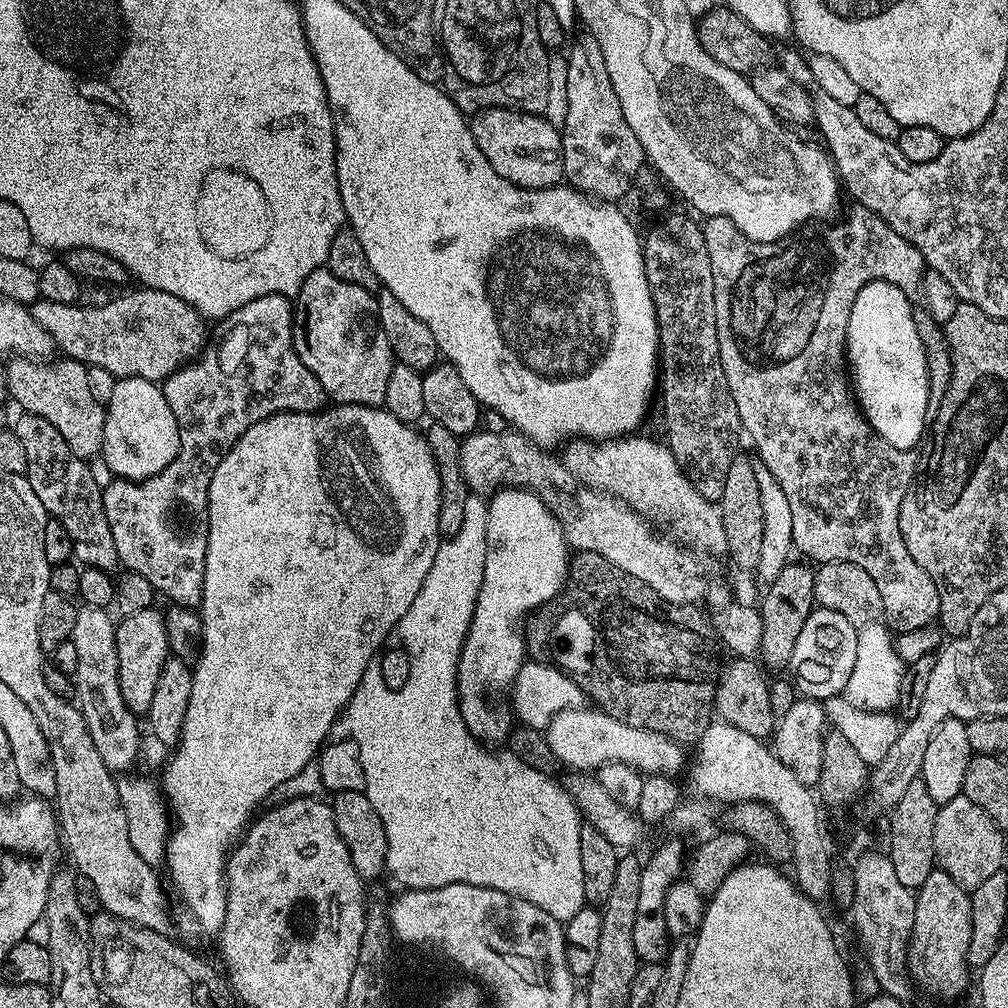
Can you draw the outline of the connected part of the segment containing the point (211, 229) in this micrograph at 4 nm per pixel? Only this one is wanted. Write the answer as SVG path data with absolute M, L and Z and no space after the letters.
M212 164L212 168L204 168L200 184L196 184L192 220L196 220L200 244L216 260L224 260L224 264L248 264L248 260L256 260L272 244L272 232L276 232L276 208L272 208L264 184L248 168L236 168L236 164Z

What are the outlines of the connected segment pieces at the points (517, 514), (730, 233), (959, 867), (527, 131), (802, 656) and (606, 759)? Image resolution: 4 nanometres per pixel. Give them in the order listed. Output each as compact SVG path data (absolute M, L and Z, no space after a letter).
M502 488L487 503L489 517L486 521L485 572L481 582L481 589L478 590L473 618L469 624L469 630L465 636L465 642L458 658L458 666L456 667L456 698L460 702L462 718L468 723L468 728L472 731L473 736L484 742L492 742L488 740L502 740L504 742L509 739L509 735L514 728L514 713L508 691L512 687L518 670L526 663L526 641L524 638L526 614L539 608L541 604L549 604L551 600L556 599L560 592L562 592L560 589L560 578L566 576L564 575L564 554L569 550L569 547L564 537L562 526L556 521L552 511L541 502L540 497L536 493L530 492L526 488Z
M852 206L852 209L845 214L841 220L833 219L831 222L809 222L802 228L797 228L795 233L790 236L785 236L782 240L775 240L774 242L754 242L750 238L746 238L746 234L742 234L742 230L738 230L738 226L734 226L734 222L730 222L730 218L725 216L709 216L703 221L702 227L704 229L704 237L706 238L706 254L710 254L710 274L714 274L714 314L716 315L716 325L718 326L718 350L720 351L720 357L722 358L722 370L726 370L726 382L730 386L730 394L734 398L734 406L738 406L738 418L740 419L741 429L752 439L753 444L756 446L755 455L761 456L763 467L770 470L770 474L774 474L774 478L778 482L778 486L782 486L782 490L786 493L786 499L790 501L790 515L792 525L794 525L794 538L792 539L795 551L801 552L801 557L807 558L809 561L815 562L817 565L829 564L835 560L841 560L842 562L850 562L851 564L857 564L862 566L862 570L866 570L866 574L870 574L870 578L874 578L874 586L878 586L878 594L882 598L882 612L886 617L887 623L891 625L893 629L900 632L909 632L910 630L918 630L919 628L929 627L939 617L940 614L940 595L938 590L934 586L934 582L930 578L930 574L926 574L926 570L922 570L922 566L918 566L918 562L914 562L914 558L910 554L910 550L906 550L906 542L902 538L902 530L900 529L900 511L902 510L902 500L910 496L913 491L912 480L917 479L918 476L918 456L915 451L907 452L906 450L898 450L894 446L890 446L890 442L883 440L879 434L872 429L870 422L864 417L863 412L860 410L860 405L854 395L853 389L850 387L850 376L846 371L846 345L848 342L848 323L850 322L850 310L854 306L854 298L858 298L858 290L862 290L862 286L866 286L870 282L875 280L885 280L890 282L894 286L898 286L898 290L902 290L902 294L906 294L906 298L912 303L912 313L914 314L914 326L918 326L918 338L922 338L924 343L924 349L926 350L926 358L928 359L928 402L929 405L939 405L940 400L946 394L946 386L950 382L951 374L951 352L948 349L947 339L944 336L944 329L935 318L930 314L930 310L926 310L923 306L924 303L924 274L926 271L926 265L922 254L915 246L911 244L906 238L902 238L902 234L895 232L888 223L882 218L878 218L878 214L874 214L869 208L863 206Z
M963 794L950 798L950 802L939 805L936 810L934 822L934 850L936 851L936 863L944 872L958 882L958 886L973 889L986 881L986 878L1005 867L1004 863L1004 836L1005 833L982 810L970 802Z
M486 108L471 117L470 127L478 142L478 150L486 154L490 166L498 170L519 188L551 188L561 183L564 176L564 157L562 156L561 129L551 125L543 115L534 112L517 112L515 108Z
M813 607L810 618L794 642L791 675L801 697L809 700L824 700L839 696L844 691L846 682L850 682L850 670L854 670L854 658L858 658L858 628L851 624L842 614L822 608Z
M592 706L562 710L548 723L546 735L555 759L560 764L564 763L565 769L568 770L595 770L610 762L622 762L623 764L629 764L632 768L637 768L642 774L672 776L684 764L685 749L677 744L675 740L662 735L661 732L630 726L626 722L614 718L611 713L599 711Z

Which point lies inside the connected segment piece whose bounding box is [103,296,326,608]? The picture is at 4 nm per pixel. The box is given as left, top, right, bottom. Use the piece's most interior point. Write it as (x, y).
(160, 525)

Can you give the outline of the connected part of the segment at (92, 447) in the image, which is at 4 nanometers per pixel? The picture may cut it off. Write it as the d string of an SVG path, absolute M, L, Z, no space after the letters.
M12 358L3 369L8 379L8 394L21 404L24 412L33 412L46 418L58 430L74 454L84 461L101 455L104 447L105 405L90 394L87 372L89 365L71 358L49 359L37 362L32 358Z

